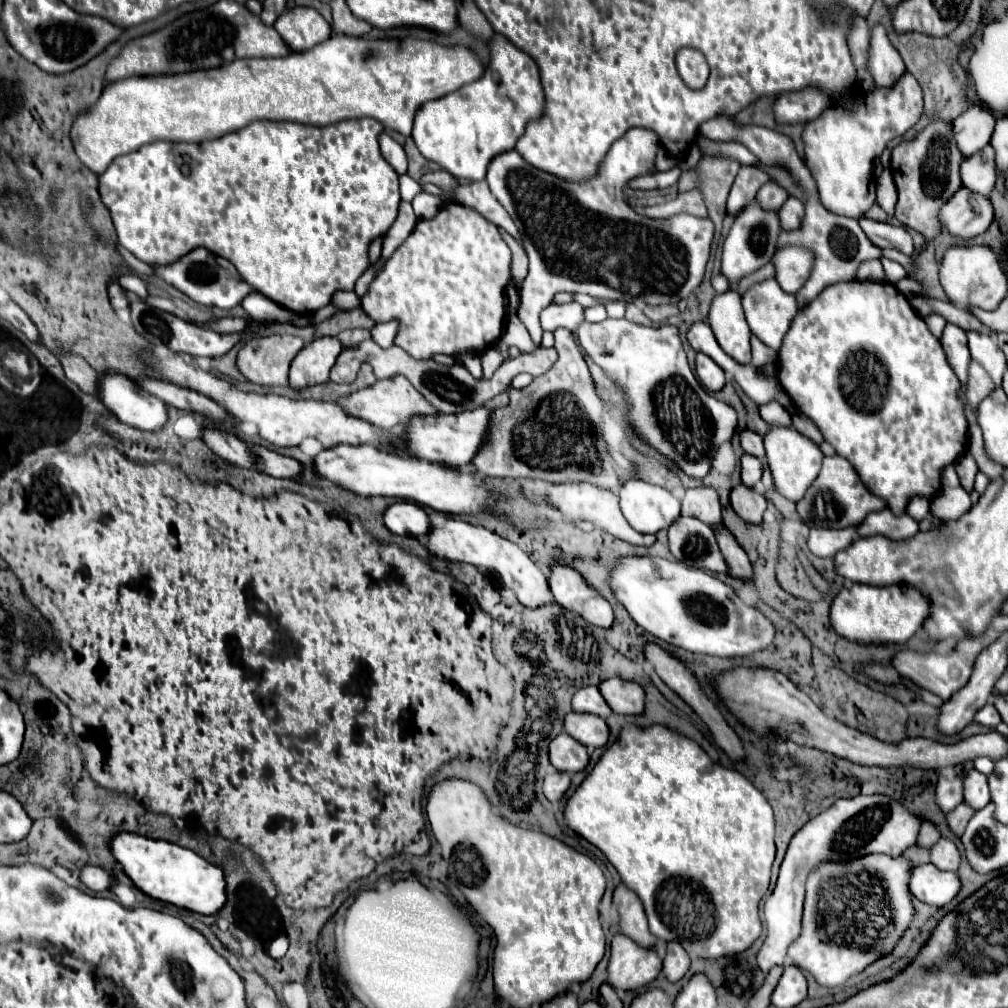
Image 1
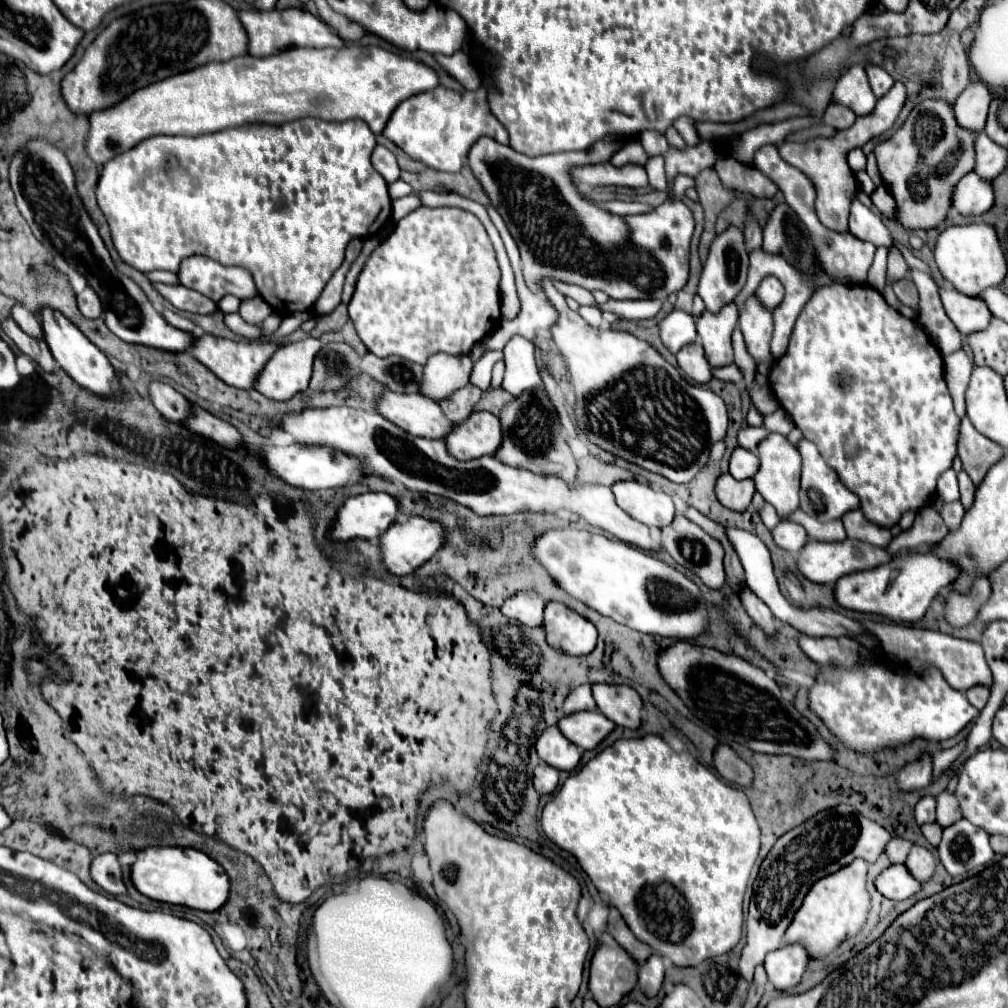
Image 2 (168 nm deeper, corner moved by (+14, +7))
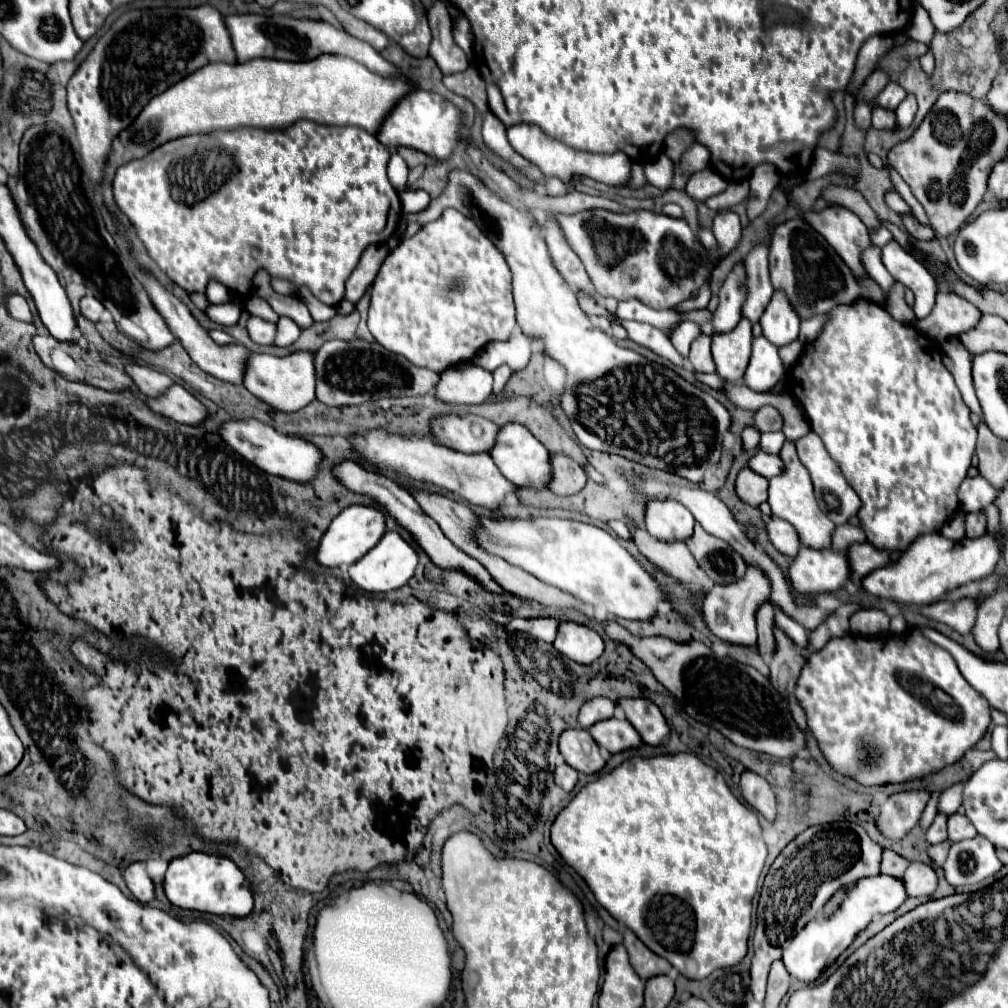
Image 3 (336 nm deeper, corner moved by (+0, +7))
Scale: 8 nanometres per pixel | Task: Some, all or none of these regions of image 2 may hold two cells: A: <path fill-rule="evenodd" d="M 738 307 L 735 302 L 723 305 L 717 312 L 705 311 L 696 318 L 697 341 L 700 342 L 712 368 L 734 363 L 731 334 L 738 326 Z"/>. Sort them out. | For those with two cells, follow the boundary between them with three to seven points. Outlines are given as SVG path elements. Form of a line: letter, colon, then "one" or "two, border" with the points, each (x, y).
A: one

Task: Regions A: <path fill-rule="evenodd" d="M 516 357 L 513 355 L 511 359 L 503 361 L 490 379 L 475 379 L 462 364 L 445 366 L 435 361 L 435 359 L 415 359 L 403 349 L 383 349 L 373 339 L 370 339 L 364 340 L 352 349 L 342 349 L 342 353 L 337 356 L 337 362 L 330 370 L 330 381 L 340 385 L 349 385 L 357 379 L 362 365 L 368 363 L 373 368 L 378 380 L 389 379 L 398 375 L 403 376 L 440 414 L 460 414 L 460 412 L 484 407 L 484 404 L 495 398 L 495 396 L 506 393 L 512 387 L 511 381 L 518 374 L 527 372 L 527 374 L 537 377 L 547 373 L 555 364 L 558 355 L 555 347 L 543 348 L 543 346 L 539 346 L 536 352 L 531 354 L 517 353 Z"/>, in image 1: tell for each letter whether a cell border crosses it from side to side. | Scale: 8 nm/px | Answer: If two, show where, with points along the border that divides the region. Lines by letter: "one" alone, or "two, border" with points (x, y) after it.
A: one

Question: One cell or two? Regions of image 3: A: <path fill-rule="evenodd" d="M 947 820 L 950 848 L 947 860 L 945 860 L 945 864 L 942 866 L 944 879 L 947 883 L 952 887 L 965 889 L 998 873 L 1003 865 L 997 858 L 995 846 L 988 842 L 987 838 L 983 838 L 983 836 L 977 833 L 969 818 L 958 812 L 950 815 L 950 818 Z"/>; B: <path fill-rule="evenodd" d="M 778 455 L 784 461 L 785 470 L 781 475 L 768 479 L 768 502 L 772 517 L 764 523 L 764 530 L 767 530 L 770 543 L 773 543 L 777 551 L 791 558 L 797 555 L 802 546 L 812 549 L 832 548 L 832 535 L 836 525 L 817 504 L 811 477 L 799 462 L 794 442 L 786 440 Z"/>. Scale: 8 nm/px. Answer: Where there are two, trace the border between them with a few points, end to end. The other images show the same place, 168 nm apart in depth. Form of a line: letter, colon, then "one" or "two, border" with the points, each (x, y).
A: two, border (977, 833), (973, 838), (967, 838), (950, 844)
B: two, border (772, 516), (783, 518), (794, 529), (802, 545)

